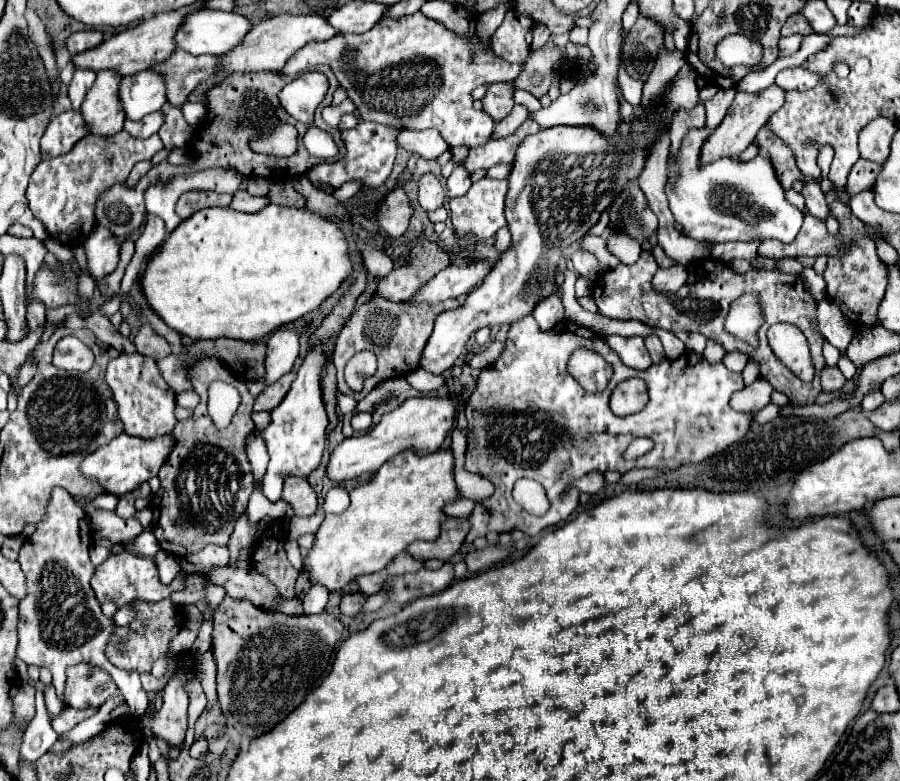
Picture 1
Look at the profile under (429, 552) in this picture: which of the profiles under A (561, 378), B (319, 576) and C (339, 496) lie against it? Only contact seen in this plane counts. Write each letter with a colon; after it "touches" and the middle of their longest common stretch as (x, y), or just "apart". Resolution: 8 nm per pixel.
A: touches (469, 530)
B: touches (426, 540)
C: apart

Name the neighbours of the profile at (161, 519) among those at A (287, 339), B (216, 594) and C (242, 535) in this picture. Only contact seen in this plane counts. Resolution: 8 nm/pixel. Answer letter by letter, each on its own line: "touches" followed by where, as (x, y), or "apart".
A: touches (249, 391)
B: apart
C: touches (233, 528)

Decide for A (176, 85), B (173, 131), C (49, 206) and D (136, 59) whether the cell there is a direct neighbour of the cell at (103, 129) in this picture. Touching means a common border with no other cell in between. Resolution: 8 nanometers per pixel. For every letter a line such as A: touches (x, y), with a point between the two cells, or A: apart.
A: apart
B: apart
C: touches (105, 136)
D: touches (111, 70)

